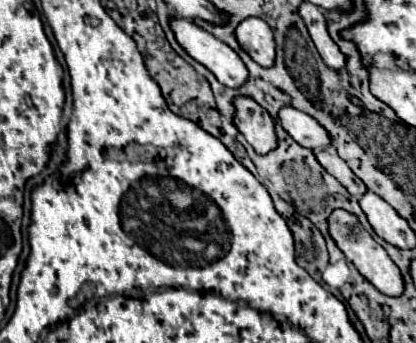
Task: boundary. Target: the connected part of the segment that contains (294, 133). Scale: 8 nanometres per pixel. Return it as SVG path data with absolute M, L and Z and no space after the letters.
M283 106L283 110L279 110L279 124L295 142L305 148L313 150L319 146L329 146L329 134L325 128L319 126L309 114L303 114L293 106Z

